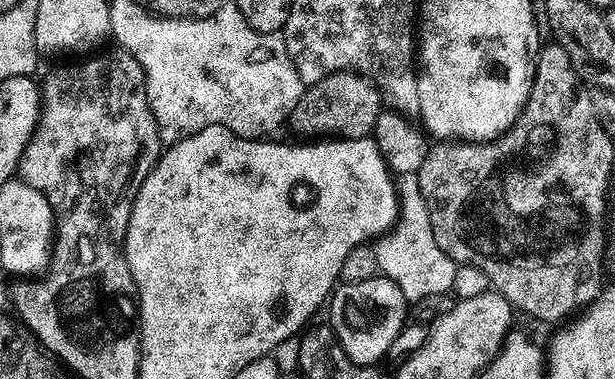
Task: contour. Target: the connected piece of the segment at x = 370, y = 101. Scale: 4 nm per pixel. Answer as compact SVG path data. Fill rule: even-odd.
M329 73L302 92L287 122L301 139L368 137L383 111L381 95L372 82L357 73Z

